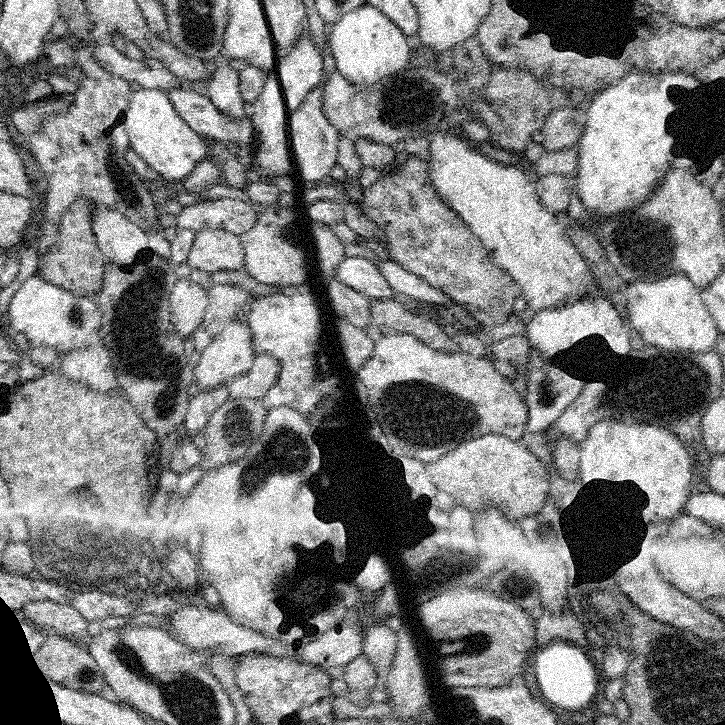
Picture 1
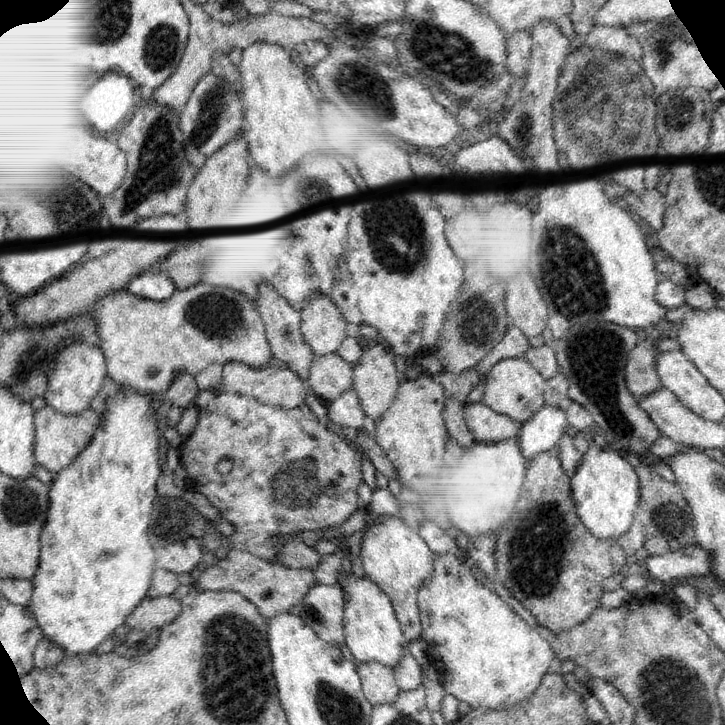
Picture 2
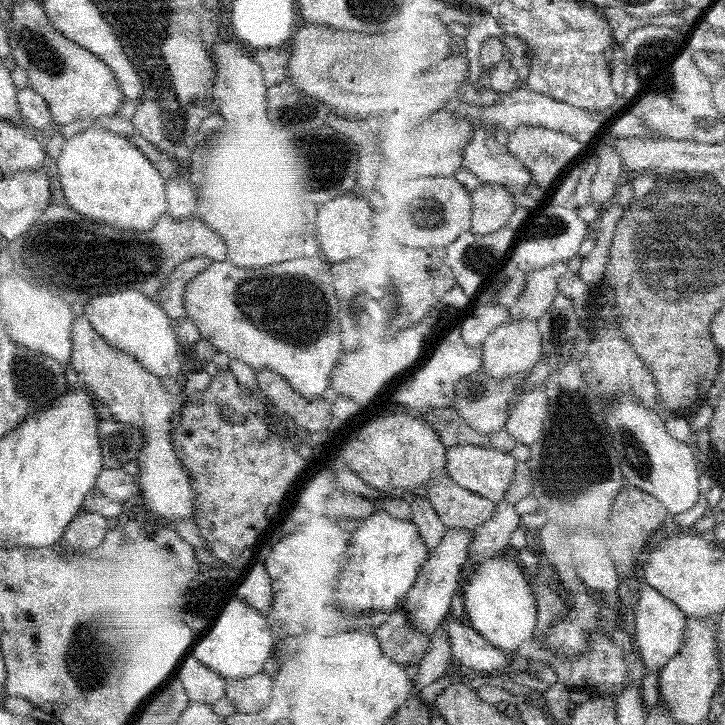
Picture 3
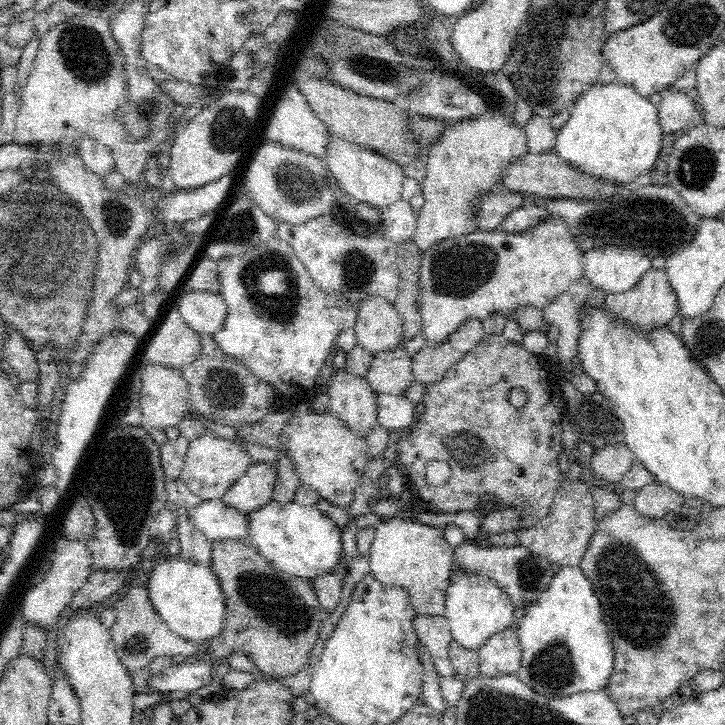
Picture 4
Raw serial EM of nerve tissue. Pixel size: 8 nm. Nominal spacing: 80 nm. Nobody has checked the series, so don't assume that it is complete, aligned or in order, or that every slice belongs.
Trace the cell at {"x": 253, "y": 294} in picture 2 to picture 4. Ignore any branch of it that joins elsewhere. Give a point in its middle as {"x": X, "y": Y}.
{"x": 465, "y": 161}

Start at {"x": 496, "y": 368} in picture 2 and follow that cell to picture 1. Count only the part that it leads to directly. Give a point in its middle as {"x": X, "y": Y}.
{"x": 212, "y": 250}

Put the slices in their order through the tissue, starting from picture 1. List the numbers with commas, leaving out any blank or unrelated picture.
1, 3, 4, 2

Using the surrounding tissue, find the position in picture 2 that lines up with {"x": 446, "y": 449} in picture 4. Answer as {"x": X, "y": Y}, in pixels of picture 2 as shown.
{"x": 317, "y": 472}

